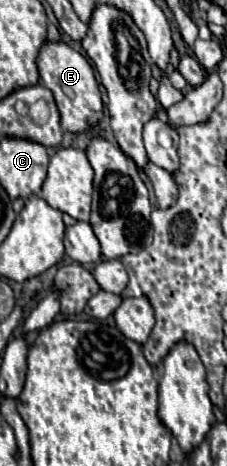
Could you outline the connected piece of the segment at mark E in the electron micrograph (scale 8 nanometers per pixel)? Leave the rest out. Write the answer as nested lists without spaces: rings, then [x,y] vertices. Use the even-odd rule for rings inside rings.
[[[46,40],[36,56],[36,66],[40,72],[40,82],[52,90],[56,106],[62,116],[62,126],[68,132],[84,132],[92,126],[96,126],[102,118],[102,98],[98,90],[98,82],[94,78],[94,70],[90,62],[76,52],[72,46],[66,42],[50,42]]]

